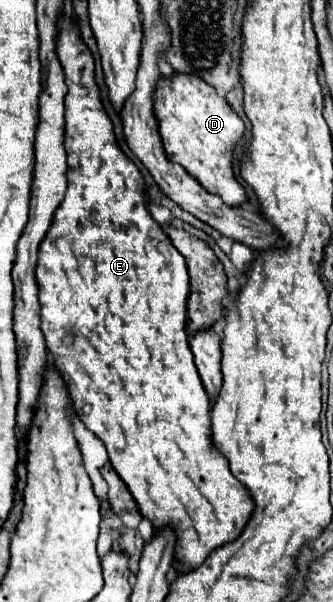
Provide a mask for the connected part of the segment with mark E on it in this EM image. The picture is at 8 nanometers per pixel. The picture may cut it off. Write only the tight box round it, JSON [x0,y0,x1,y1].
[37,17,255,573]

